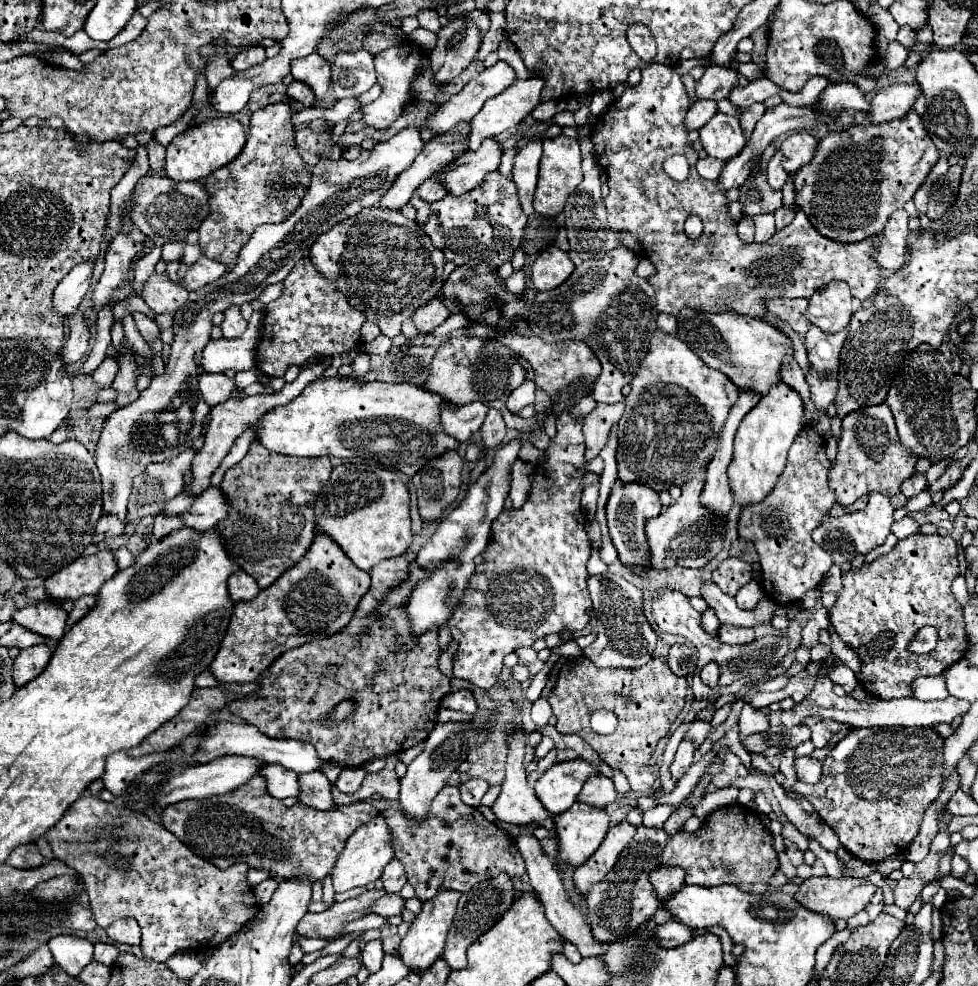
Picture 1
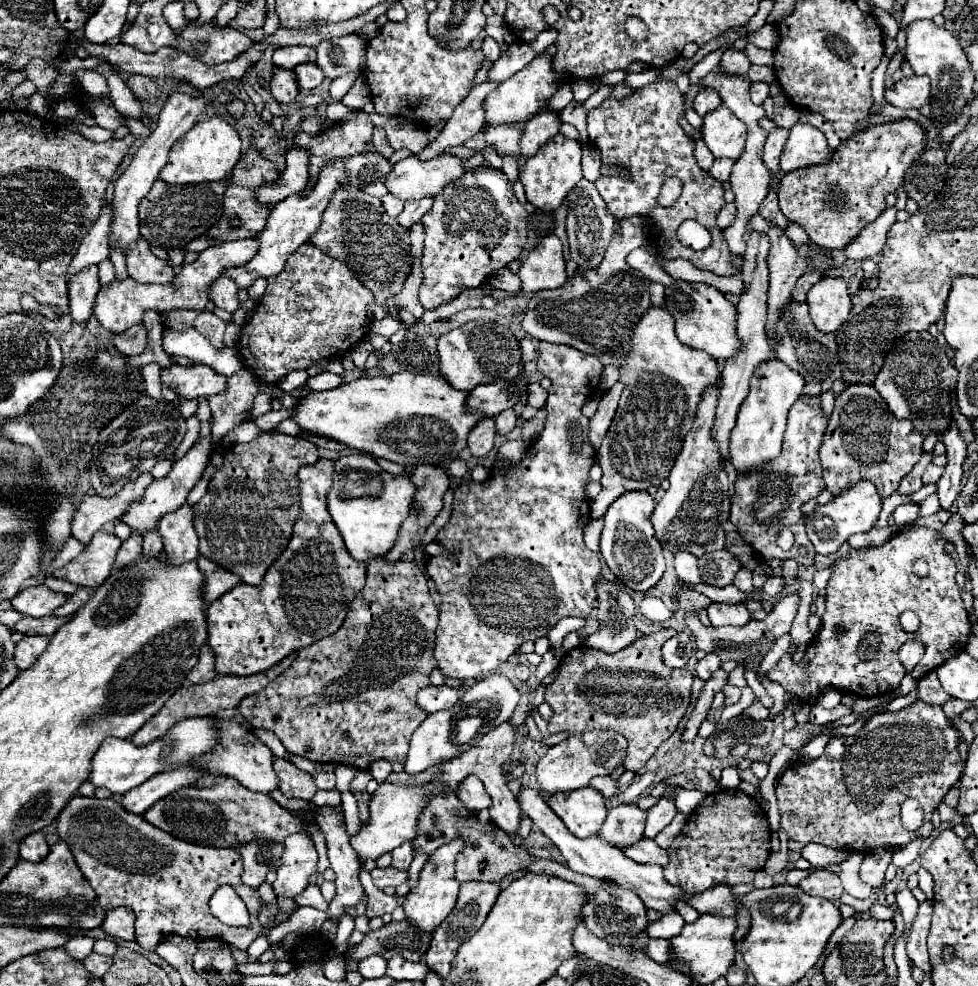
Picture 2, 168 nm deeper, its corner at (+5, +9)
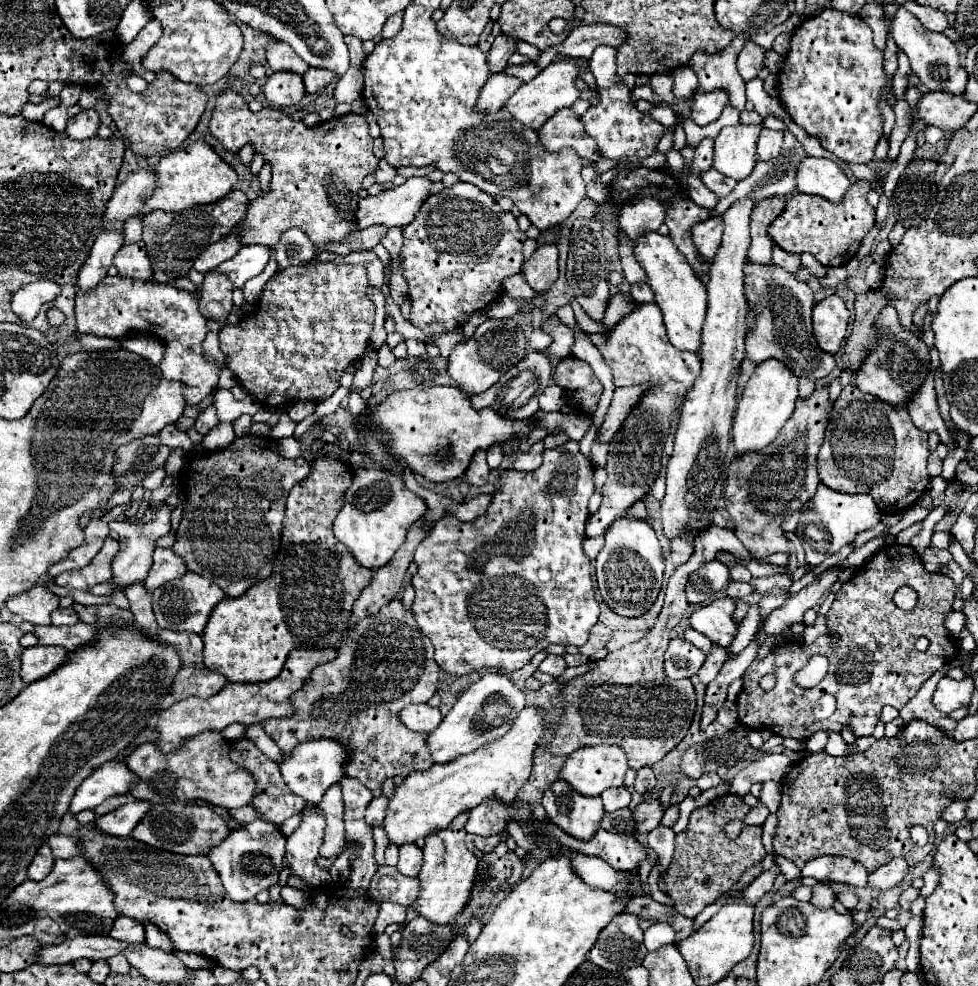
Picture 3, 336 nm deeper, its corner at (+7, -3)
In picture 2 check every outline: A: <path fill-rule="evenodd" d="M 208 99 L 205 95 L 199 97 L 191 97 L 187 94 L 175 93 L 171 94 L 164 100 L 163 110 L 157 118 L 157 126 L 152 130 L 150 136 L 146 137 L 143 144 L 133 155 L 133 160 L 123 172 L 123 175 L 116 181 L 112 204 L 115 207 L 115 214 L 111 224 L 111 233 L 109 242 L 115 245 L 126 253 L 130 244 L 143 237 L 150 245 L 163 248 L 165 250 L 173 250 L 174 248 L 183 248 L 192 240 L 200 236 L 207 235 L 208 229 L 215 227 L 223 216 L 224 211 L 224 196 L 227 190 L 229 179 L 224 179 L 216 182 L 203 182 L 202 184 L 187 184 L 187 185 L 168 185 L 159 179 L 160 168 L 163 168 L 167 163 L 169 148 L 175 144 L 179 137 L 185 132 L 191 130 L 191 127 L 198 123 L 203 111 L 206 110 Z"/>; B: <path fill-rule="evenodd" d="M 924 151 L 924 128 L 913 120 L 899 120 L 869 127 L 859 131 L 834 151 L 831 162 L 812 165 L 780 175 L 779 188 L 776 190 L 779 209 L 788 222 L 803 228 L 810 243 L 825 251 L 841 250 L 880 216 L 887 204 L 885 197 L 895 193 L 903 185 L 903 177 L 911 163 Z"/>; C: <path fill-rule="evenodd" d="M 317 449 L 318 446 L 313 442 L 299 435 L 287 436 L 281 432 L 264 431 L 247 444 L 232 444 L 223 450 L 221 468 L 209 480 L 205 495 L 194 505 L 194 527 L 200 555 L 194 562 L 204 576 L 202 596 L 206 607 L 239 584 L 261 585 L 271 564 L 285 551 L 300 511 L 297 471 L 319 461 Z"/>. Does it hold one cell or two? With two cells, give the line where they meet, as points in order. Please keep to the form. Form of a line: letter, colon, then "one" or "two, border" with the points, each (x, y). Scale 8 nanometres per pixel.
A: two, border (158, 179), (138, 203), (138, 230), (141, 236)
B: one
C: two, border (200, 555), (232, 571), (240, 579), (241, 583)

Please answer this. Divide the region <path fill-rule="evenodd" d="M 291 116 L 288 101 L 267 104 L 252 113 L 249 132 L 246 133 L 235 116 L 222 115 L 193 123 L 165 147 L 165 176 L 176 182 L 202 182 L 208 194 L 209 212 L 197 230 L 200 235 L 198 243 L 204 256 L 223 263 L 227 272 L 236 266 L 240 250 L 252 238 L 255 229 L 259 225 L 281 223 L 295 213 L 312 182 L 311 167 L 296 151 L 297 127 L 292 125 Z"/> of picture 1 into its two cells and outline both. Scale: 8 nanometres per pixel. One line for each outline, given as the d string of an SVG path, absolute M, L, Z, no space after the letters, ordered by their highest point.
M288 101L267 104L255 110L249 118L250 128L247 141L239 156L236 156L231 164L217 169L207 180L202 181L204 190L208 194L209 212L197 230L200 235L198 243L204 256L223 263L227 272L232 271L236 266L240 250L248 243L249 238L252 238L255 229L259 225L281 223L295 213L312 182L311 167L296 151L297 127L292 125L291 116L292 110Z
M222 115L202 123L193 123L165 147L165 176L176 182L207 180L212 172L231 164L239 156L246 141L247 133L235 116Z

